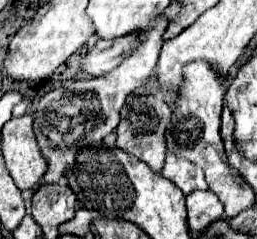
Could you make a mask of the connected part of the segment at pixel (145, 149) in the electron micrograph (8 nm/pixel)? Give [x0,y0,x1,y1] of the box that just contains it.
[117,93,173,171]

